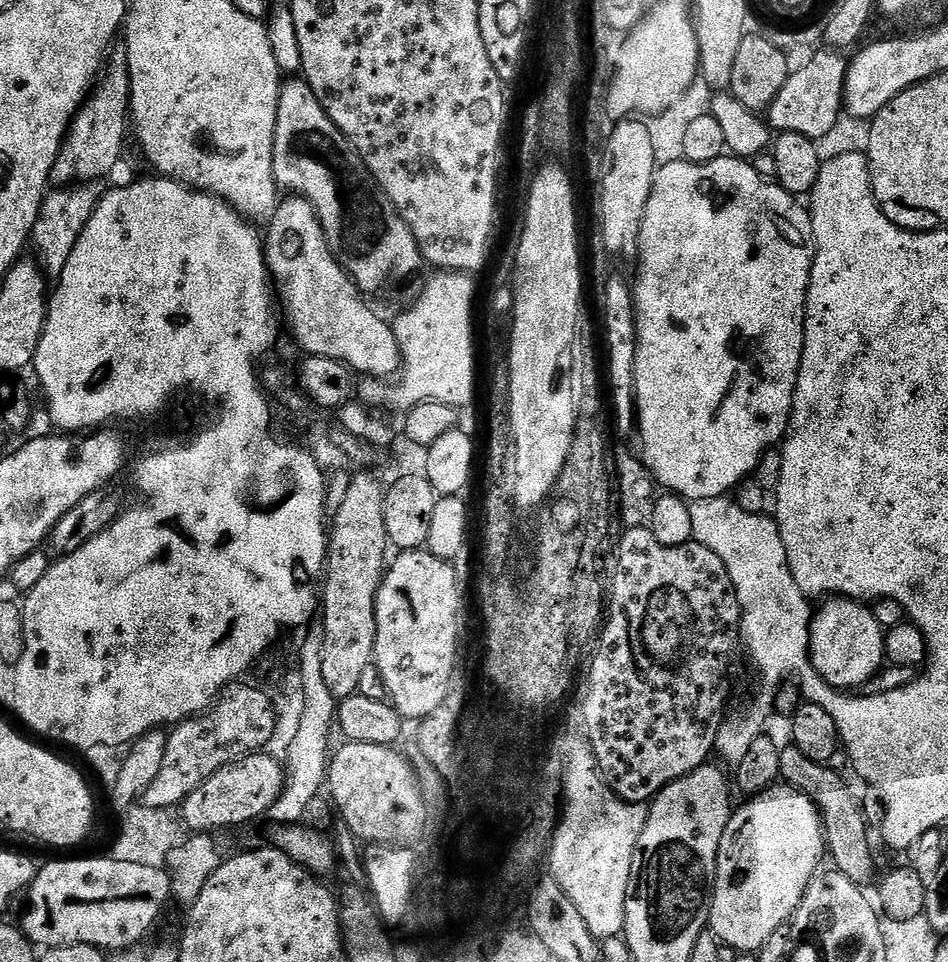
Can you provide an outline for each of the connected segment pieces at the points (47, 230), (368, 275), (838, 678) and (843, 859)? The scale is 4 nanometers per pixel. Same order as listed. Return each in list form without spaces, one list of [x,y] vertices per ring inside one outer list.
[[[85,183],[83,186],[57,187],[45,195],[40,203],[40,213],[32,227],[30,248],[33,248],[34,259],[40,265],[45,277],[58,278],[70,259],[70,254],[86,226],[90,214],[94,214],[96,203],[100,201],[102,188],[99,183]]]
[[[288,78],[280,85],[278,114],[274,130],[274,174],[277,185],[296,184],[295,191],[312,204],[320,219],[324,237],[328,240],[328,249],[336,261],[344,267],[346,274],[369,297],[379,292],[392,292],[400,288],[419,268],[422,268],[422,257],[418,242],[407,222],[396,212],[390,198],[373,181],[370,170],[350,142],[330,122],[322,102],[310,90],[307,80]]]
[[[828,598],[821,608],[817,607],[815,609],[814,615],[812,617],[811,628],[809,630],[809,658],[811,660],[814,670],[822,677],[822,679],[827,682],[830,687],[838,688],[841,690],[860,690],[867,680],[872,680],[880,672],[880,667],[885,667],[886,661],[884,659],[884,633],[886,629],[881,626],[881,624],[876,621],[874,614],[872,613],[871,607],[865,606],[863,603],[857,602],[852,598]]]
[[[793,744],[785,745],[779,756],[779,774],[780,780],[789,787],[798,789],[804,796],[814,802],[820,812],[821,824],[824,827],[825,847],[829,859],[833,860],[833,867],[840,873],[845,874],[846,878],[855,884],[865,885],[874,874],[874,860],[866,849],[866,840],[862,836],[864,826],[864,816],[845,780],[829,765],[811,762],[800,750]]]

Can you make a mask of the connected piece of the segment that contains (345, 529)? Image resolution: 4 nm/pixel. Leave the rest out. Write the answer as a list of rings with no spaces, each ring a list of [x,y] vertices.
[[[357,471],[355,475],[349,479],[348,489],[346,490],[346,498],[342,498],[340,505],[335,507],[336,517],[330,520],[330,537],[328,539],[328,559],[324,575],[322,577],[322,612],[324,608],[324,628],[322,627],[322,635],[324,637],[324,645],[322,646],[322,682],[326,682],[326,690],[330,690],[330,694],[334,694],[337,702],[345,700],[348,696],[355,696],[361,691],[360,683],[364,680],[368,668],[373,667],[374,657],[376,654],[376,591],[380,589],[380,581],[384,579],[386,571],[386,559],[384,555],[390,552],[388,535],[386,534],[386,518],[384,517],[384,494],[385,485],[380,485],[381,478],[379,475],[373,474],[371,471]]]

